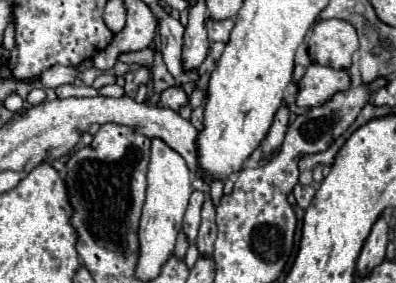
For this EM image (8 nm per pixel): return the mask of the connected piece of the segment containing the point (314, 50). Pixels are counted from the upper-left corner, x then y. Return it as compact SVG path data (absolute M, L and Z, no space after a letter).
M320 20L312 28L308 54L312 62L336 70L350 68L352 54L358 50L358 36L344 20Z

